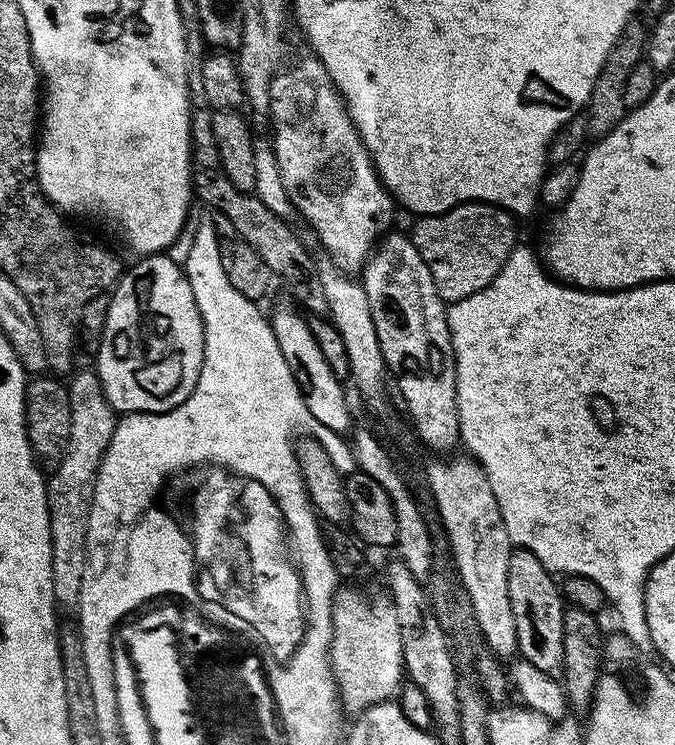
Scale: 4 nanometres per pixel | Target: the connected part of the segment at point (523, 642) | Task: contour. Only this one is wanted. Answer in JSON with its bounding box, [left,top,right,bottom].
[506,548,566,674]

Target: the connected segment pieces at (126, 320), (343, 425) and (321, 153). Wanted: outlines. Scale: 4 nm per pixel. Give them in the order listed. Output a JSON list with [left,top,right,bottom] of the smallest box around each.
[[94,254,204,414],[270,307,352,434],[269,56,396,276]]

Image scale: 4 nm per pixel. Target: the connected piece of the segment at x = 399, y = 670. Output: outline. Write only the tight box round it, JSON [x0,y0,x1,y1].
[328,587,405,714]

